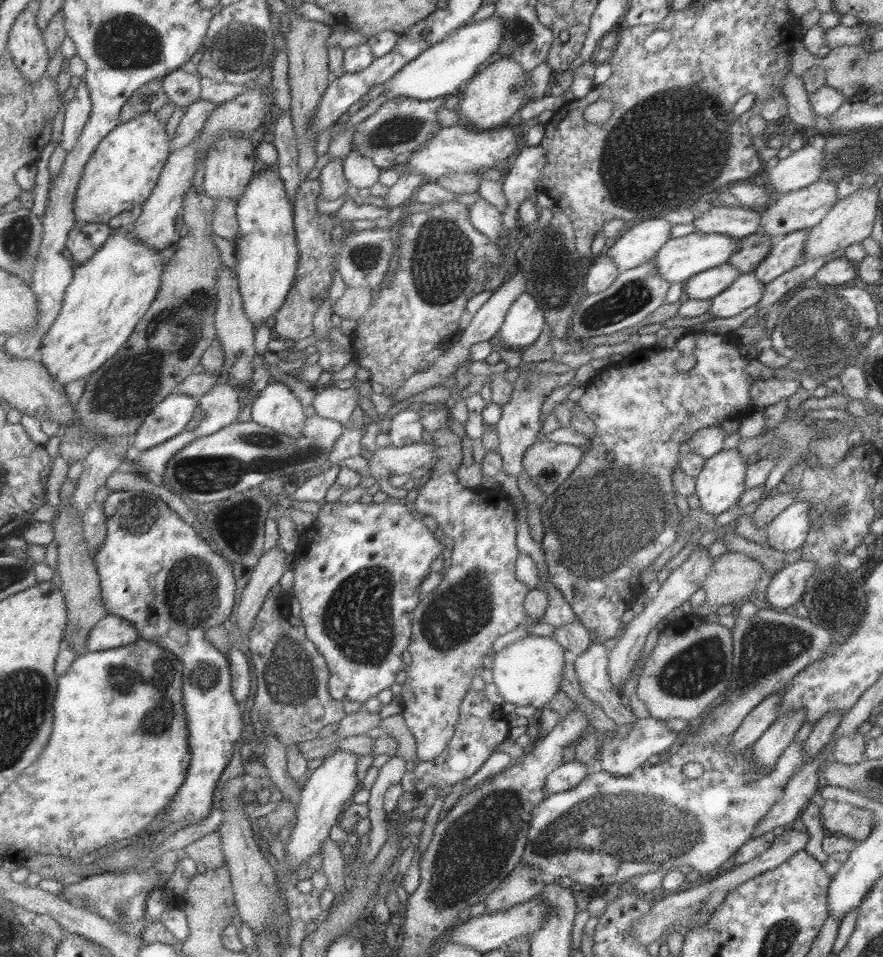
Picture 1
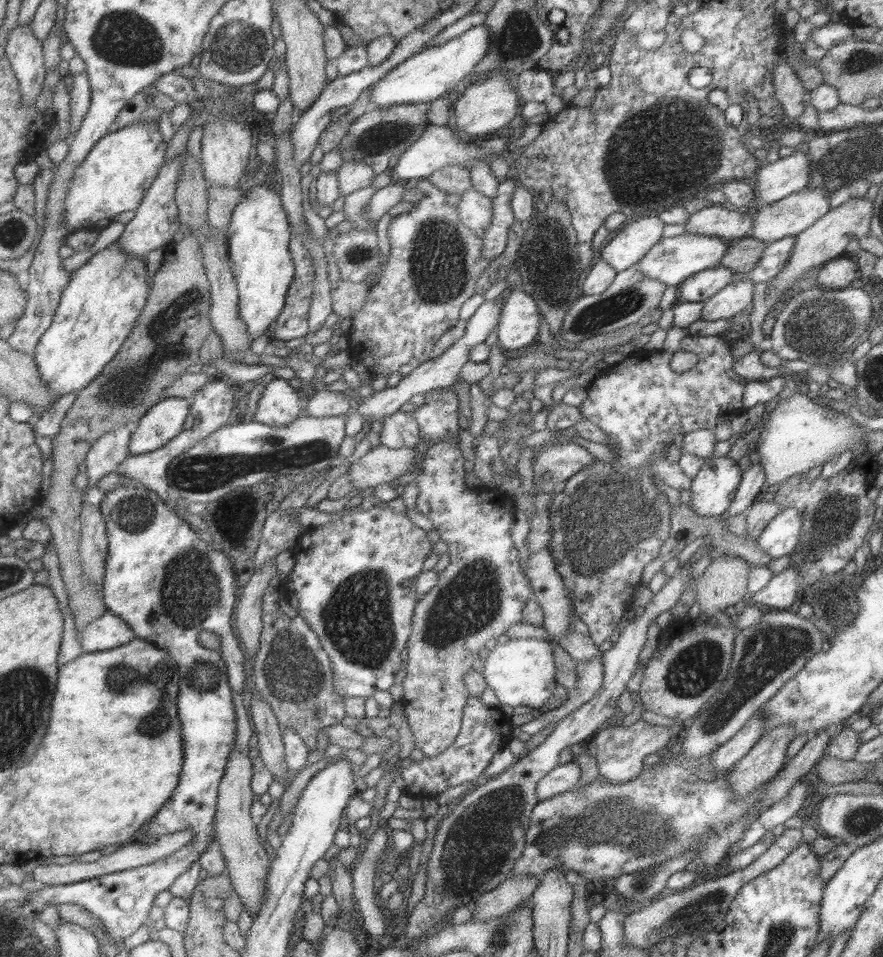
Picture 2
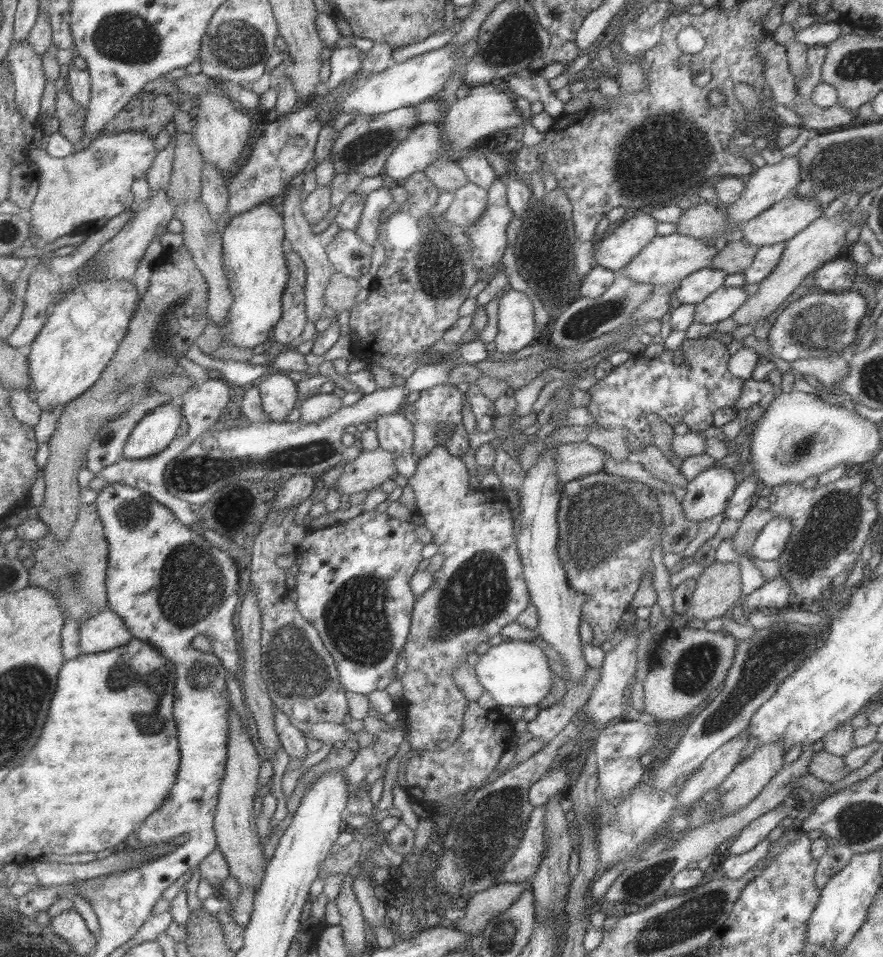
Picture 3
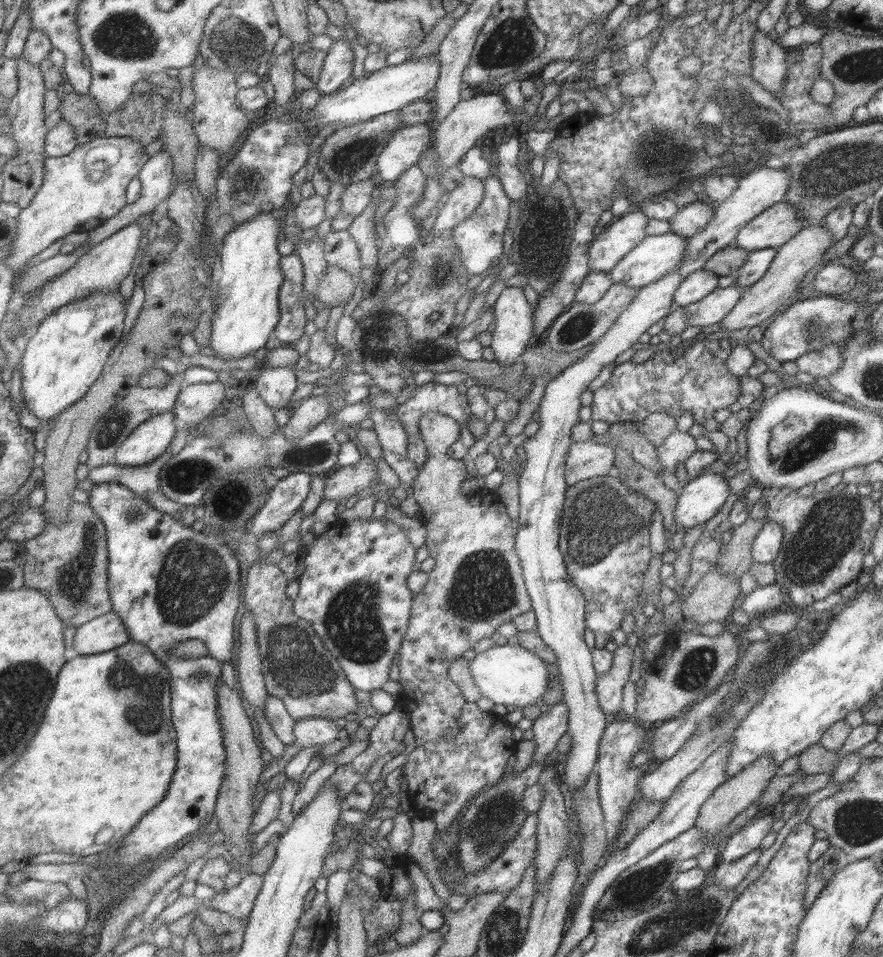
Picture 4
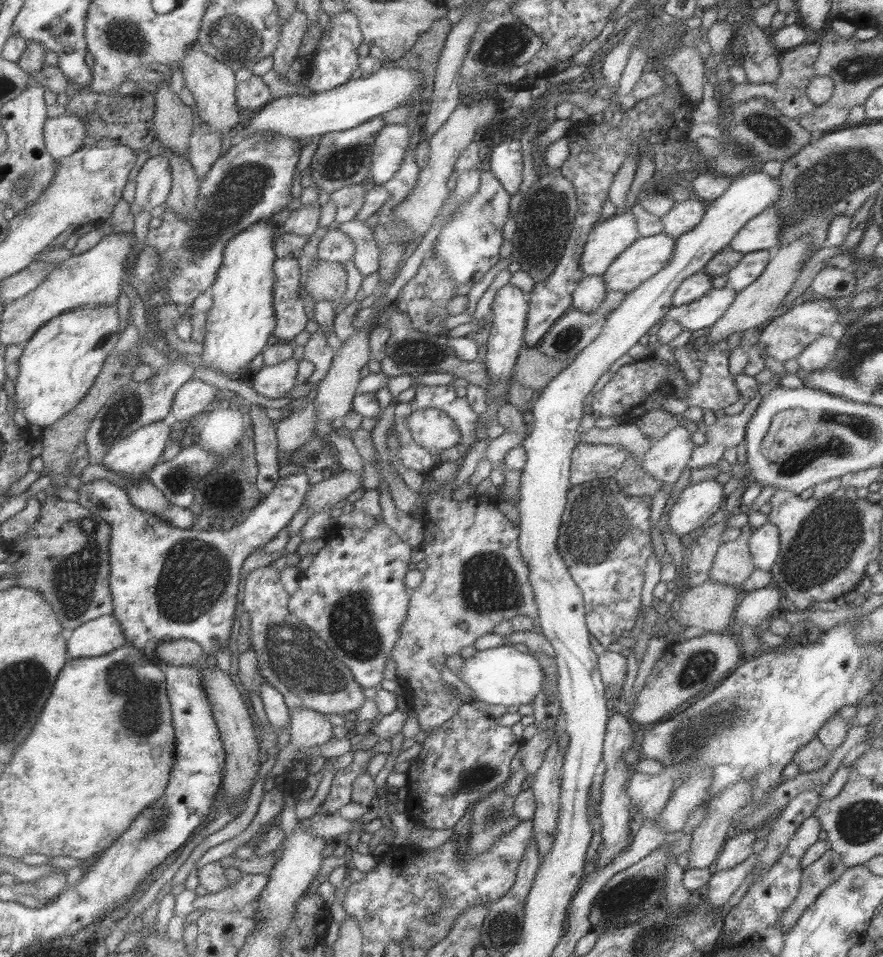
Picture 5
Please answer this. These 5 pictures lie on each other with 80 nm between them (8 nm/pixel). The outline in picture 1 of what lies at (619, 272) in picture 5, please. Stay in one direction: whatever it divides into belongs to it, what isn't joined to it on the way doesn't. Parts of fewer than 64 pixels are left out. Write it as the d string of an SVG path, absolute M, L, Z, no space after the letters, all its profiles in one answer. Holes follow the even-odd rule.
M695 231L686 236L670 238L651 259L654 260L656 273L669 284L683 283L694 274L727 262L730 255L738 249L738 243L738 240L724 234L705 234Z

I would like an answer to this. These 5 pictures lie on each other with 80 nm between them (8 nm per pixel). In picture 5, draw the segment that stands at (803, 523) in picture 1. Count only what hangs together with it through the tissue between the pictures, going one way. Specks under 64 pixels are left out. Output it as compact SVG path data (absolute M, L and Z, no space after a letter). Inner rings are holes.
M769 522L754 529L748 540L748 551L754 568L770 570L780 551L780 540L776 526Z

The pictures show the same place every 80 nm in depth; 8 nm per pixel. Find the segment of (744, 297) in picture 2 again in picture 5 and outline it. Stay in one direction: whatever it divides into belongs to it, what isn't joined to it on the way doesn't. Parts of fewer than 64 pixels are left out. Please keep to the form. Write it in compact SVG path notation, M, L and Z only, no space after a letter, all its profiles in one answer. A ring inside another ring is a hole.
M727 286L711 287L701 298L682 304L671 306L663 316L665 319L675 319L683 330L697 331L710 328L729 308L738 291Z

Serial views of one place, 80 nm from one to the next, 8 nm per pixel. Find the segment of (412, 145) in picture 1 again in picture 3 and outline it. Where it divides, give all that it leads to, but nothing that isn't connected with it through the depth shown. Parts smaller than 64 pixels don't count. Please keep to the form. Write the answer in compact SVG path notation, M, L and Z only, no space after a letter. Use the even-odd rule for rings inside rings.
M401 107L389 112L376 115L357 115L339 132L327 157L333 163L336 174L340 172L355 171L365 176L377 176L383 174L384 162L388 154L397 146L397 143L407 135L411 129L417 127L417 107Z

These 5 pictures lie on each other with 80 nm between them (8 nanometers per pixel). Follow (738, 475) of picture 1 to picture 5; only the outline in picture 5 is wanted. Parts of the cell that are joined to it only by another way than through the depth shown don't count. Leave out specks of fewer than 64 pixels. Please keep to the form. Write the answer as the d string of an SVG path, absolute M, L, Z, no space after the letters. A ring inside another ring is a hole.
M714 479L689 483L669 510L667 522L671 532L681 537L701 527L719 510L724 498L722 485Z

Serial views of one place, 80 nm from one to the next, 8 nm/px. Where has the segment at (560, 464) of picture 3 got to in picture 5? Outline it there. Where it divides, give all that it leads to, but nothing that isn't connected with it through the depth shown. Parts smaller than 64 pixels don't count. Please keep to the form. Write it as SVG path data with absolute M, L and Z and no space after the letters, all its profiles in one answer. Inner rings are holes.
M577 442L570 458L569 483L577 485L614 477L627 458L631 458L631 452L615 445Z

